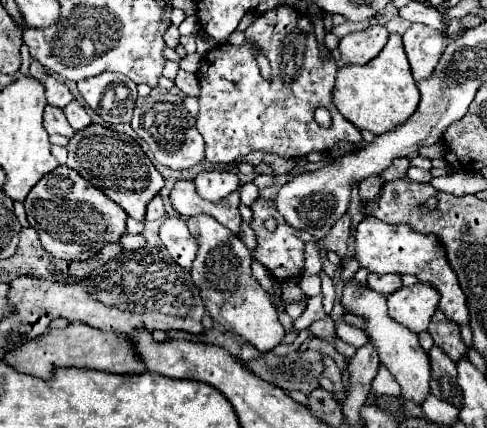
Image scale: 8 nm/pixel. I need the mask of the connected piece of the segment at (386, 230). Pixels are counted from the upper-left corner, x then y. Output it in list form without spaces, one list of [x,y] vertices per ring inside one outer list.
[[[368,216],[356,228],[354,258],[358,260],[360,268],[366,268],[368,272],[376,272],[376,274],[388,274],[388,272],[414,274],[418,278],[418,282],[422,282],[422,284],[428,282],[440,294],[438,308],[448,316],[448,320],[452,320],[458,326],[462,326],[462,324],[470,326],[466,296],[460,290],[458,278],[452,272],[452,268],[446,260],[446,252],[444,252],[442,244],[436,240],[436,236],[424,236],[424,234],[418,234],[412,228],[404,226],[404,224],[394,226],[394,224],[382,222],[374,216]]]

